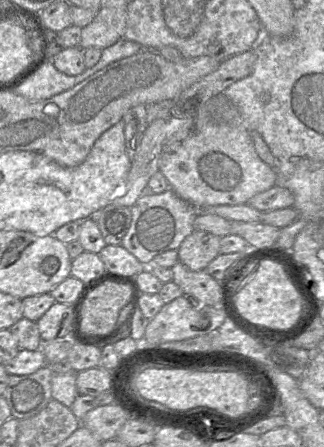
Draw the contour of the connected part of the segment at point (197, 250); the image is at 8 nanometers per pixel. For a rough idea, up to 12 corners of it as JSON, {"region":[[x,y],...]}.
{"region":[[194,230],[178,248],[192,271],[205,270],[220,254],[220,237]]}

